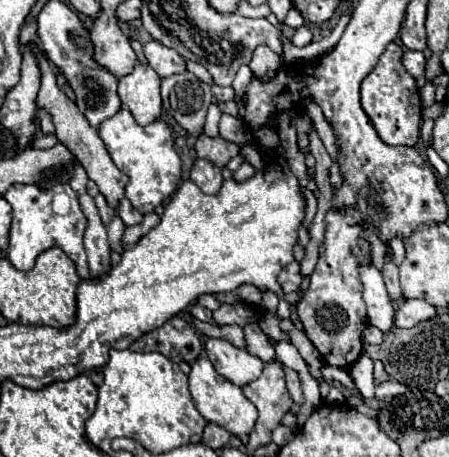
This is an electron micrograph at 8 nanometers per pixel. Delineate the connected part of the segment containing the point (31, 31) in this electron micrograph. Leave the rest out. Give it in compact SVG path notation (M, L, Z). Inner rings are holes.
M36 20L31 21L26 27L23 27L20 31L20 44L26 45L30 41L34 41L38 44L40 49L40 41L37 37L37 22Z

